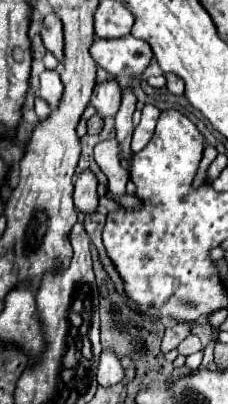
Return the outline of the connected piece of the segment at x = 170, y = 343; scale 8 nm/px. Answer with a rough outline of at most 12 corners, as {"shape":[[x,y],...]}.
{"shape":[[168,325],[162,353],[176,349],[188,335],[190,325]]}

